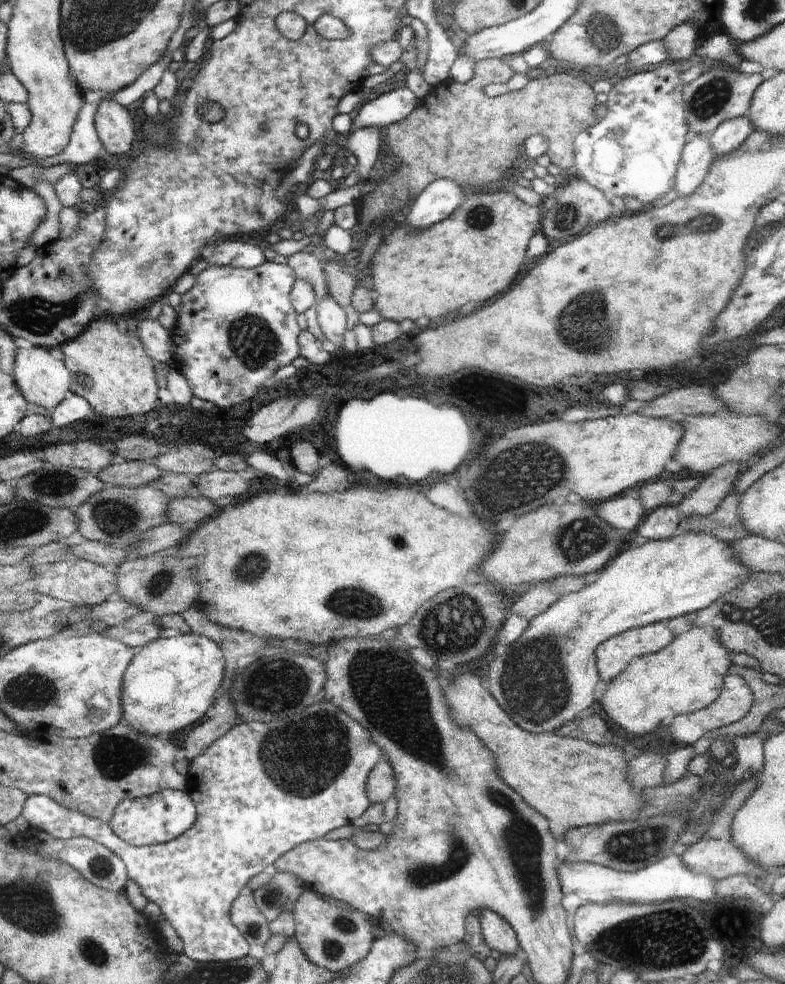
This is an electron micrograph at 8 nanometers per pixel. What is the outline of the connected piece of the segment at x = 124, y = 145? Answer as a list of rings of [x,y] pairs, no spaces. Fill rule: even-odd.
[[[105,96],[97,105],[95,129],[98,138],[106,147],[107,155],[130,155],[134,140],[134,122],[126,107],[120,105],[111,96]]]

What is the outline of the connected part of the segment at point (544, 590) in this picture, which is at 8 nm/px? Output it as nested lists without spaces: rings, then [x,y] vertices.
[[[535,584],[512,605],[510,612],[530,621],[536,615],[548,610],[560,597],[561,595],[554,592],[554,589],[549,589],[547,584]]]

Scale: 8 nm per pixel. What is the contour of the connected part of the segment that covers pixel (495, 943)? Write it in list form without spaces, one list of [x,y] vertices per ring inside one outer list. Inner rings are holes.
[[[482,909],[477,914],[481,924],[482,939],[502,955],[515,953],[520,945],[513,925],[492,909]]]

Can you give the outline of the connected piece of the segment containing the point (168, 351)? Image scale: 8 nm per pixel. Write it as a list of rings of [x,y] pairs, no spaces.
[[[146,318],[138,323],[138,336],[142,342],[146,342],[147,355],[158,362],[165,362],[173,366],[173,343],[172,331],[164,328],[158,319]]]

